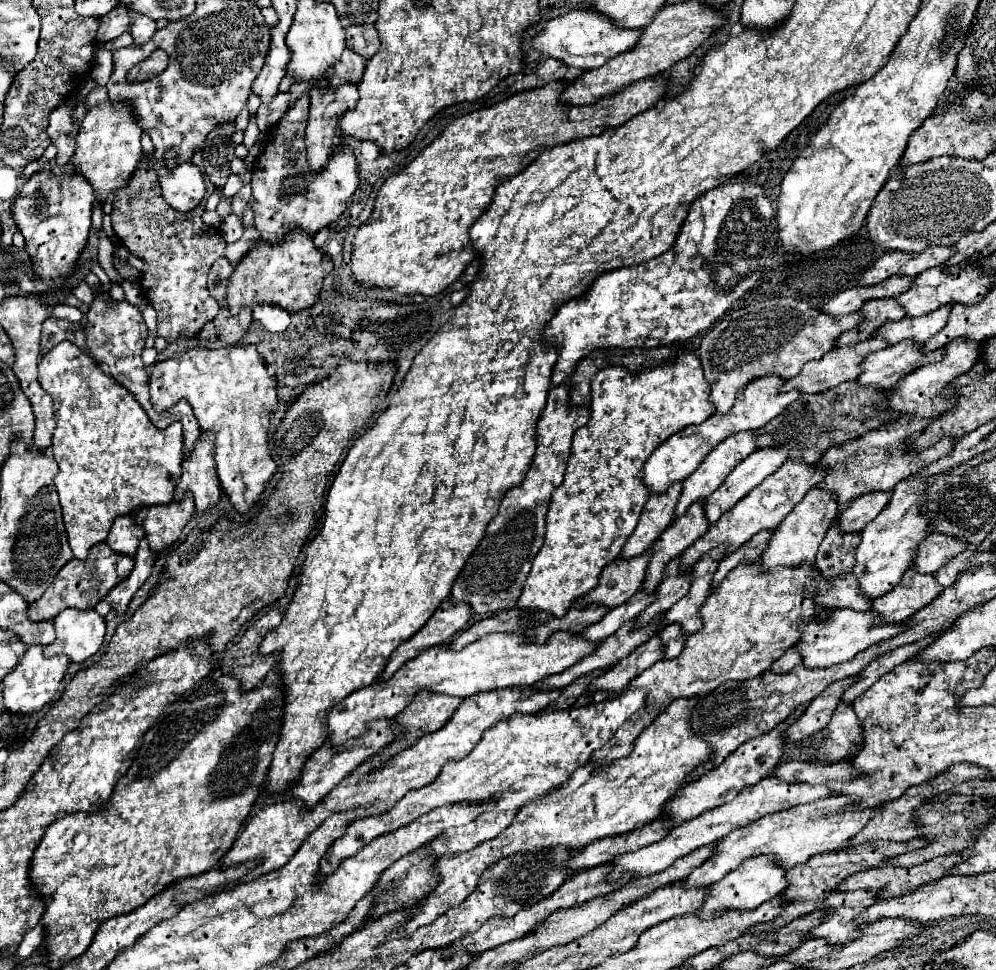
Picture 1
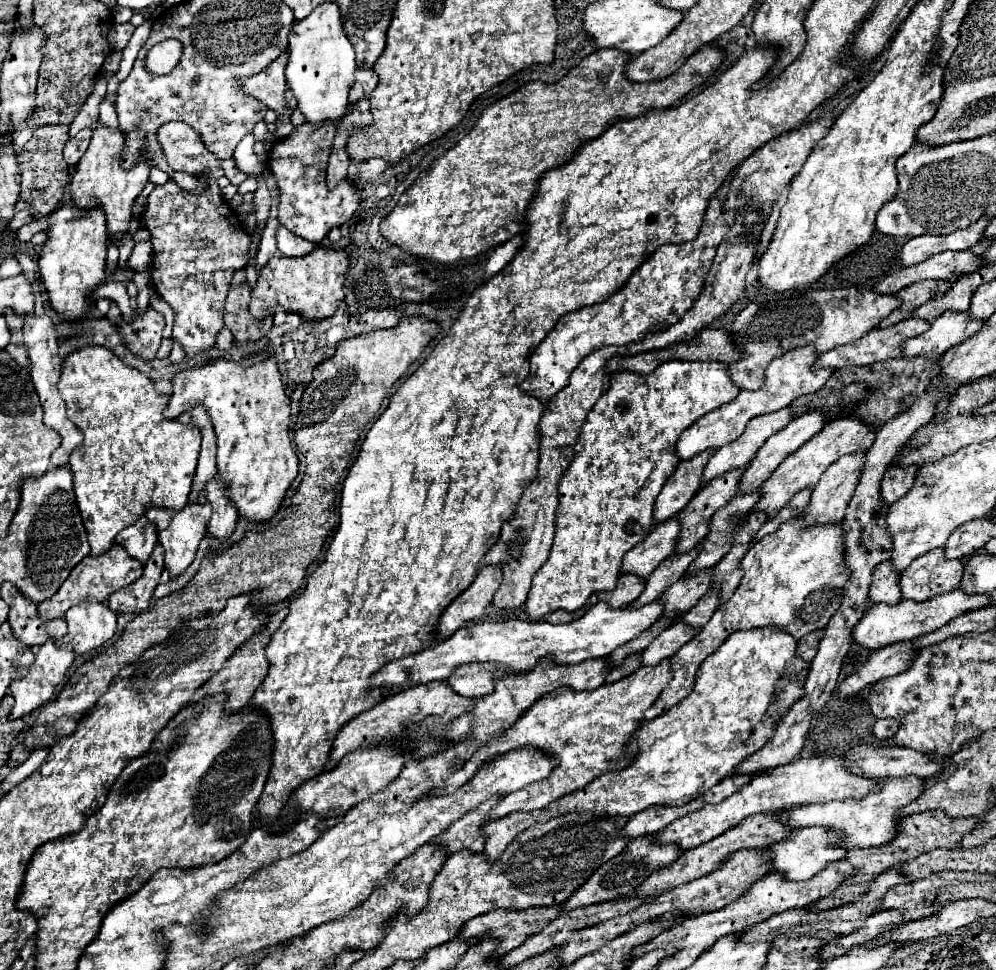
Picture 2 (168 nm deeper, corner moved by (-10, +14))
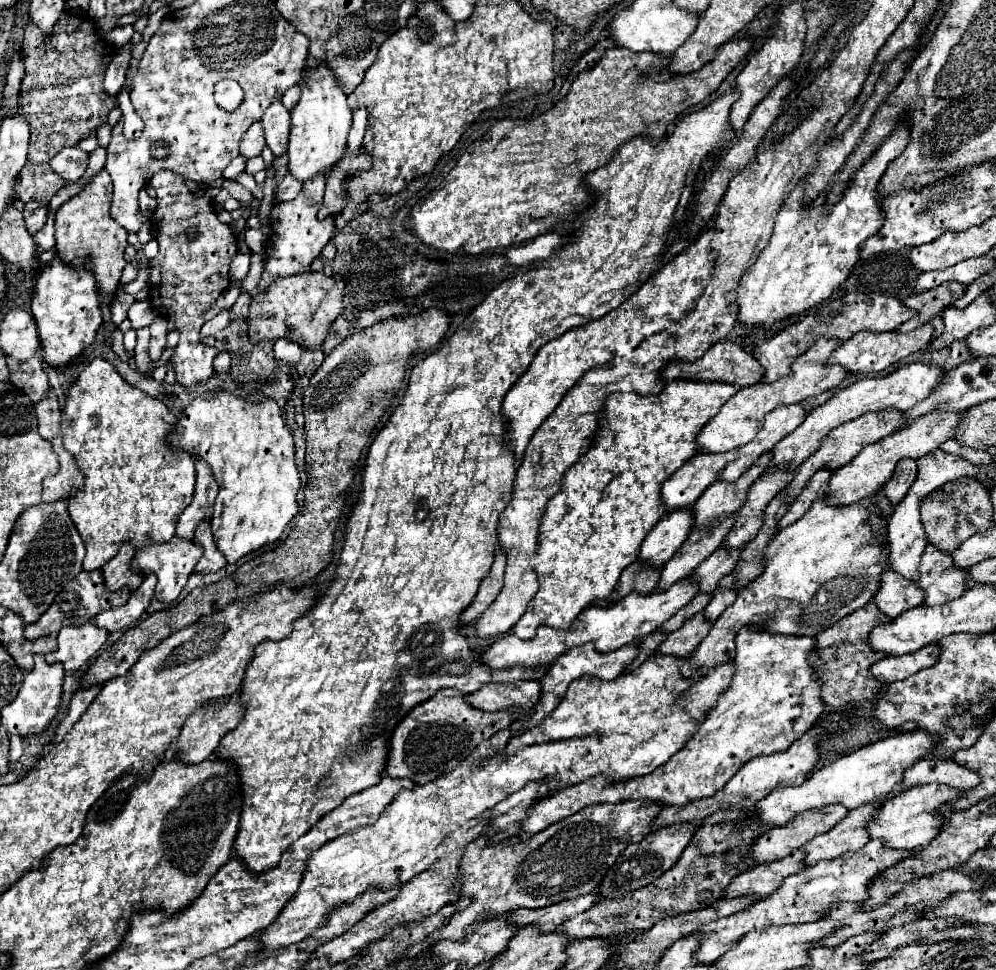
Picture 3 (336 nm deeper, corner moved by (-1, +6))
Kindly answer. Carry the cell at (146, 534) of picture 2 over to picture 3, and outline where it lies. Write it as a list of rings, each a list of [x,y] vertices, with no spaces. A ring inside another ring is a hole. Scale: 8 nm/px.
[[[130,541],[122,543],[120,545],[120,551],[116,553],[116,557],[112,557],[104,567],[102,567],[102,573],[104,573],[104,583],[110,591],[116,591],[120,589],[122,585],[128,585],[130,589],[136,589],[142,581],[144,581],[144,575],[142,571],[134,571],[132,569],[132,557],[134,557],[134,545]]]

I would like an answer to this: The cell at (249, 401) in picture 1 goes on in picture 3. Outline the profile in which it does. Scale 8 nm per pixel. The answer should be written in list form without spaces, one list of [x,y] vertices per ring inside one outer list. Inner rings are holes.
[[[212,391],[208,397],[196,397],[182,409],[182,415],[174,423],[174,429],[168,433],[166,441],[176,445],[176,449],[186,449],[192,453],[192,457],[200,457],[210,465],[220,487],[210,523],[214,541],[228,563],[234,563],[250,551],[256,551],[282,537],[286,525],[298,513],[296,493],[300,487],[300,477],[294,463],[294,439],[286,429],[282,411],[274,399],[254,403],[250,399],[236,397],[230,391]]]

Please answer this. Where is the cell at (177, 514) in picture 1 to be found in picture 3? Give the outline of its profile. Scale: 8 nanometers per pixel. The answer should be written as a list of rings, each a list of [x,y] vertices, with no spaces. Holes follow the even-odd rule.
[[[172,537],[166,543],[154,543],[152,539],[146,541],[144,547],[140,547],[134,555],[134,569],[142,569],[142,573],[156,573],[158,575],[158,585],[156,585],[156,593],[154,597],[158,601],[164,603],[172,603],[174,599],[178,599],[182,587],[188,581],[188,575],[194,571],[198,557],[202,557],[202,545],[182,539],[182,537]]]

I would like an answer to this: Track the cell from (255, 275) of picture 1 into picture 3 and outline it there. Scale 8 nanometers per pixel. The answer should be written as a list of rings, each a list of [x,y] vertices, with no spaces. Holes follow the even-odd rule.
[[[310,271],[302,275],[278,277],[268,285],[266,291],[260,291],[252,297],[248,313],[248,335],[252,341],[262,339],[290,339],[302,343],[304,347],[318,349],[326,339],[330,323],[342,313],[342,295],[344,281],[338,275],[324,275],[324,271]]]

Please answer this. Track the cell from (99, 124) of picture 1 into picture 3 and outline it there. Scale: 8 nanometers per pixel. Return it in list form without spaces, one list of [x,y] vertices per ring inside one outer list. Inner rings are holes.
[[[106,169],[92,175],[82,191],[70,197],[58,211],[56,211],[56,251],[62,261],[70,265],[86,265],[92,263],[92,273],[96,275],[98,289],[108,295],[108,303],[114,299],[114,291],[120,285],[120,275],[126,265],[124,249],[128,245],[126,229],[112,219],[112,185],[110,175]]]

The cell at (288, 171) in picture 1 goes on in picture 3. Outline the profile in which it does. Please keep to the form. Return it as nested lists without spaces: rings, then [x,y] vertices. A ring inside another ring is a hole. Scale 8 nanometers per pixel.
[[[306,181],[302,185],[302,191],[298,193],[296,199],[292,201],[282,201],[276,203],[270,211],[270,225],[272,225],[272,237],[266,245],[266,269],[262,273],[258,291],[266,289],[266,285],[272,283],[272,279],[276,277],[288,277],[294,273],[302,273],[322,251],[322,247],[332,239],[334,235],[334,217],[326,217],[326,219],[318,219],[318,209],[320,203],[312,201],[308,203],[306,199]]]

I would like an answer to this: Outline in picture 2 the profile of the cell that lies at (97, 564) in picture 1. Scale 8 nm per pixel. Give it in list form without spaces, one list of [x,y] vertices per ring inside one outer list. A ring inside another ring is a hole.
[[[113,545],[105,555],[99,555],[99,557],[91,557],[87,555],[73,571],[71,575],[67,577],[67,581],[59,587],[59,591],[37,605],[37,615],[47,621],[47,619],[57,619],[57,617],[63,617],[67,613],[67,609],[83,603],[83,601],[105,601],[111,593],[115,593],[117,589],[137,581],[143,573],[143,565],[139,565],[139,561],[135,561],[133,557],[129,557],[127,551],[123,551],[119,545]]]

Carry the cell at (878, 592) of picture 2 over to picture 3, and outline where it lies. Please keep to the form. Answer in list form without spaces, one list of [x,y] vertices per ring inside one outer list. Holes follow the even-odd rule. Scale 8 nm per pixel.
[[[886,569],[880,577],[880,589],[874,593],[872,601],[884,615],[896,617],[910,607],[918,607],[922,603],[922,593],[918,593],[914,581],[904,579],[894,569]]]

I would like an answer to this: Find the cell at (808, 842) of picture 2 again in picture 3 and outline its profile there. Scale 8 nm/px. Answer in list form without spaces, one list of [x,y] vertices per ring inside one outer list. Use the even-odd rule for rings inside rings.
[[[878,801],[848,811],[848,815],[840,823],[836,823],[830,831],[820,833],[818,837],[804,843],[800,847],[806,855],[804,865],[814,865],[818,861],[832,861],[848,851],[862,849],[862,845],[870,841],[870,837],[866,837],[866,831],[862,829],[862,821],[866,821],[866,813],[870,813],[874,805],[878,805]]]

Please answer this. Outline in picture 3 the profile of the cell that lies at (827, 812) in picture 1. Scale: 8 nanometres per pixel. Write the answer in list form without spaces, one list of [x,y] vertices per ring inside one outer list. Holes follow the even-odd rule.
[[[928,783],[928,785],[916,785],[910,787],[908,791],[902,791],[900,795],[894,795],[886,799],[872,815],[872,819],[866,823],[866,831],[870,839],[880,839],[888,849],[916,849],[924,847],[926,843],[936,837],[940,825],[942,825],[942,815],[936,813],[936,809],[942,803],[948,803],[952,799],[960,797],[960,791],[948,785],[940,783]]]

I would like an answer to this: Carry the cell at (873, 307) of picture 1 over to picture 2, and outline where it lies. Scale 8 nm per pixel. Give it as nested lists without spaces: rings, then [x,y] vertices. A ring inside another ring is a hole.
[[[921,281],[921,283],[909,285],[907,289],[903,289],[901,291],[903,305],[899,309],[895,309],[887,319],[883,319],[879,327],[891,327],[891,325],[895,325],[903,319],[911,319],[915,309],[931,299],[931,289],[933,289],[933,295],[937,295],[941,291],[945,293],[947,291],[947,281]]]

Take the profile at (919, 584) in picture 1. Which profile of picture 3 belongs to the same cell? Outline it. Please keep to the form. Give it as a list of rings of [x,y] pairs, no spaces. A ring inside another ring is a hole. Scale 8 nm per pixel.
[[[928,543],[918,565],[916,585],[924,591],[922,605],[942,605],[962,597],[966,591],[966,573],[954,567],[950,553],[944,553]]]

